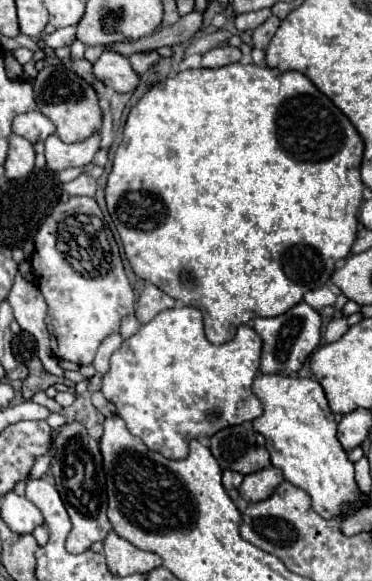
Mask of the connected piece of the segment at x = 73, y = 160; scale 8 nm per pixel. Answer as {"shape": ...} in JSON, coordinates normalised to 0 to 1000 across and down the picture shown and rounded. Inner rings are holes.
{"shape":[[[148,231],[132,234],[121,241],[121,272],[126,272],[126,286],[137,293],[175,293],[191,286],[223,286],[239,282],[255,269],[255,262],[266,258],[266,231],[239,234],[223,244],[202,244],[202,248],[175,248],[164,244]]]}

